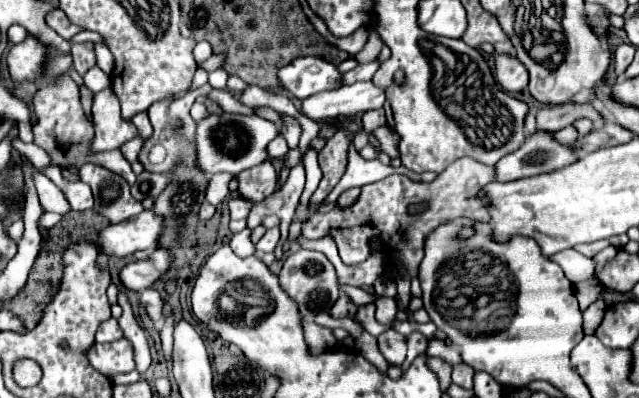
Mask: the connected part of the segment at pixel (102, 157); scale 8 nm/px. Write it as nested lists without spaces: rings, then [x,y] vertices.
[[[68,73],[58,75],[56,81],[52,81],[50,85],[42,85],[32,97],[32,107],[34,107],[34,115],[36,115],[36,123],[32,125],[34,143],[50,155],[52,165],[62,167],[62,169],[66,169],[66,167],[78,167],[80,169],[82,165],[92,163],[92,165],[100,165],[112,173],[122,175],[130,185],[134,185],[136,175],[132,173],[130,163],[122,157],[122,153],[118,149],[102,151],[102,153],[92,151],[94,127],[84,117],[84,111],[80,105],[78,85],[70,79]]]

